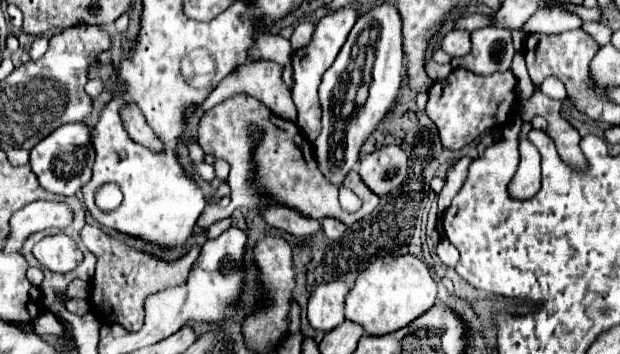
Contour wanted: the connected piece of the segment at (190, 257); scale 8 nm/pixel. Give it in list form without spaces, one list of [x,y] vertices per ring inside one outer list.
[[[93,224],[83,226],[81,240],[99,258],[97,270],[93,276],[91,294],[89,294],[91,312],[97,316],[99,322],[119,324],[127,332],[137,332],[143,326],[145,298],[153,292],[159,292],[161,288],[183,284],[183,280],[187,280],[187,274],[189,274],[193,262],[197,260],[197,256],[201,252],[199,244],[191,244],[191,248],[187,250],[185,256],[181,256],[175,262],[167,262],[167,260],[161,260],[153,254],[141,252],[137,248],[123,244],[121,240],[117,240],[111,234],[105,234],[99,226],[93,226]]]

